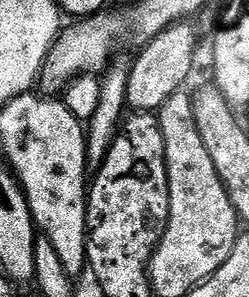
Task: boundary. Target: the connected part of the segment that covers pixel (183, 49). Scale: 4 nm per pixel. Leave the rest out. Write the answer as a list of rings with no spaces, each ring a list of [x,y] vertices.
[[[172,24],[139,49],[140,54],[129,67],[127,80],[127,105],[133,111],[157,111],[184,86],[192,72],[196,50],[196,34],[189,24]]]

